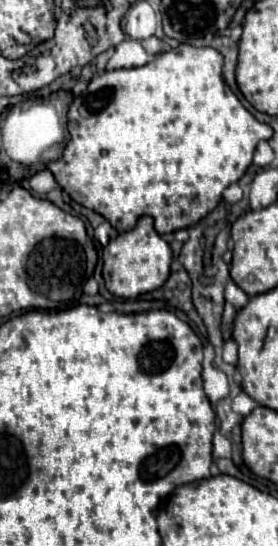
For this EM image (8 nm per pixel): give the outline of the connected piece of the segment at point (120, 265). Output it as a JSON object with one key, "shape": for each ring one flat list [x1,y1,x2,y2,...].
{"shape":[[143,216,139,218,137,226,129,232,119,234,111,240,103,252,103,280,111,294,119,298,137,298,145,292,153,292,165,284,171,272,171,248,153,228,153,218]]}

